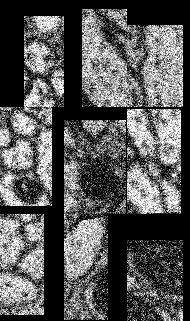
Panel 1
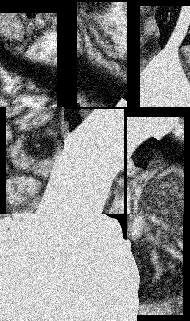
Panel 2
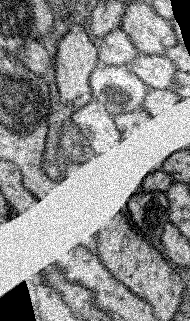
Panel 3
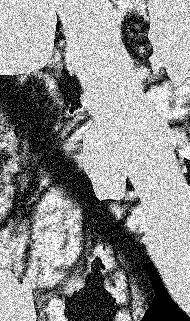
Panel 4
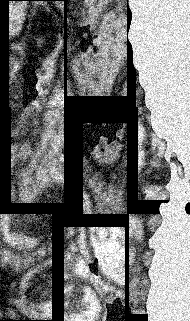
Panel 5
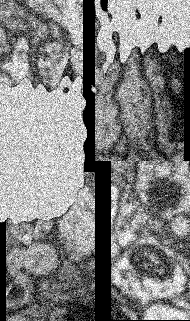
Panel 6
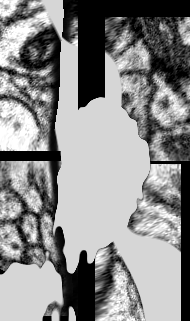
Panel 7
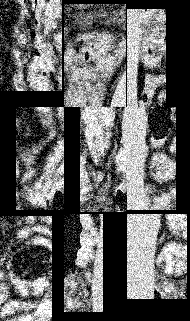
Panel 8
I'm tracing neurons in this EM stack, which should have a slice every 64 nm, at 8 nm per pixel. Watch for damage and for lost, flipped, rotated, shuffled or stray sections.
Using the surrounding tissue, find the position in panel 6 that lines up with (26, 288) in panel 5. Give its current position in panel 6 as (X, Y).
(174, 269)

